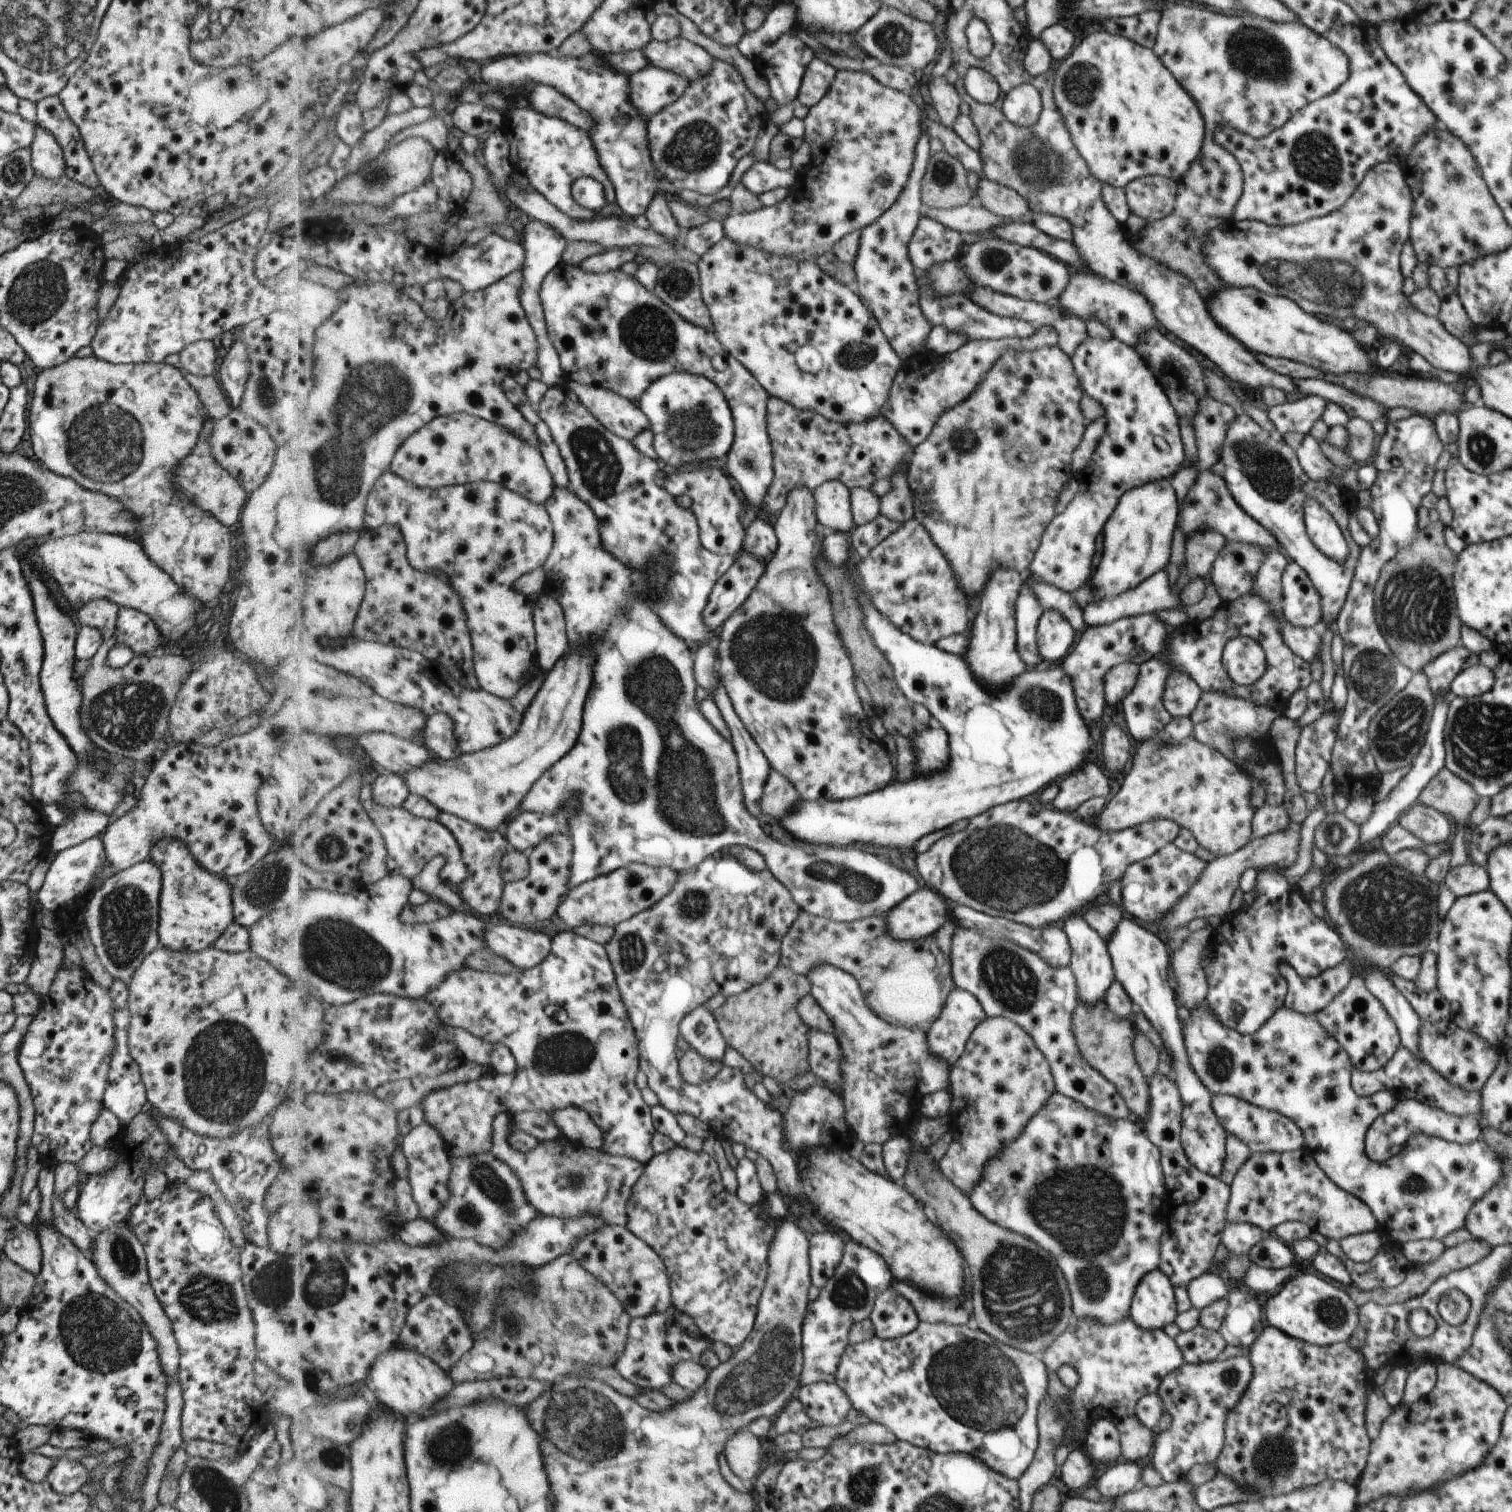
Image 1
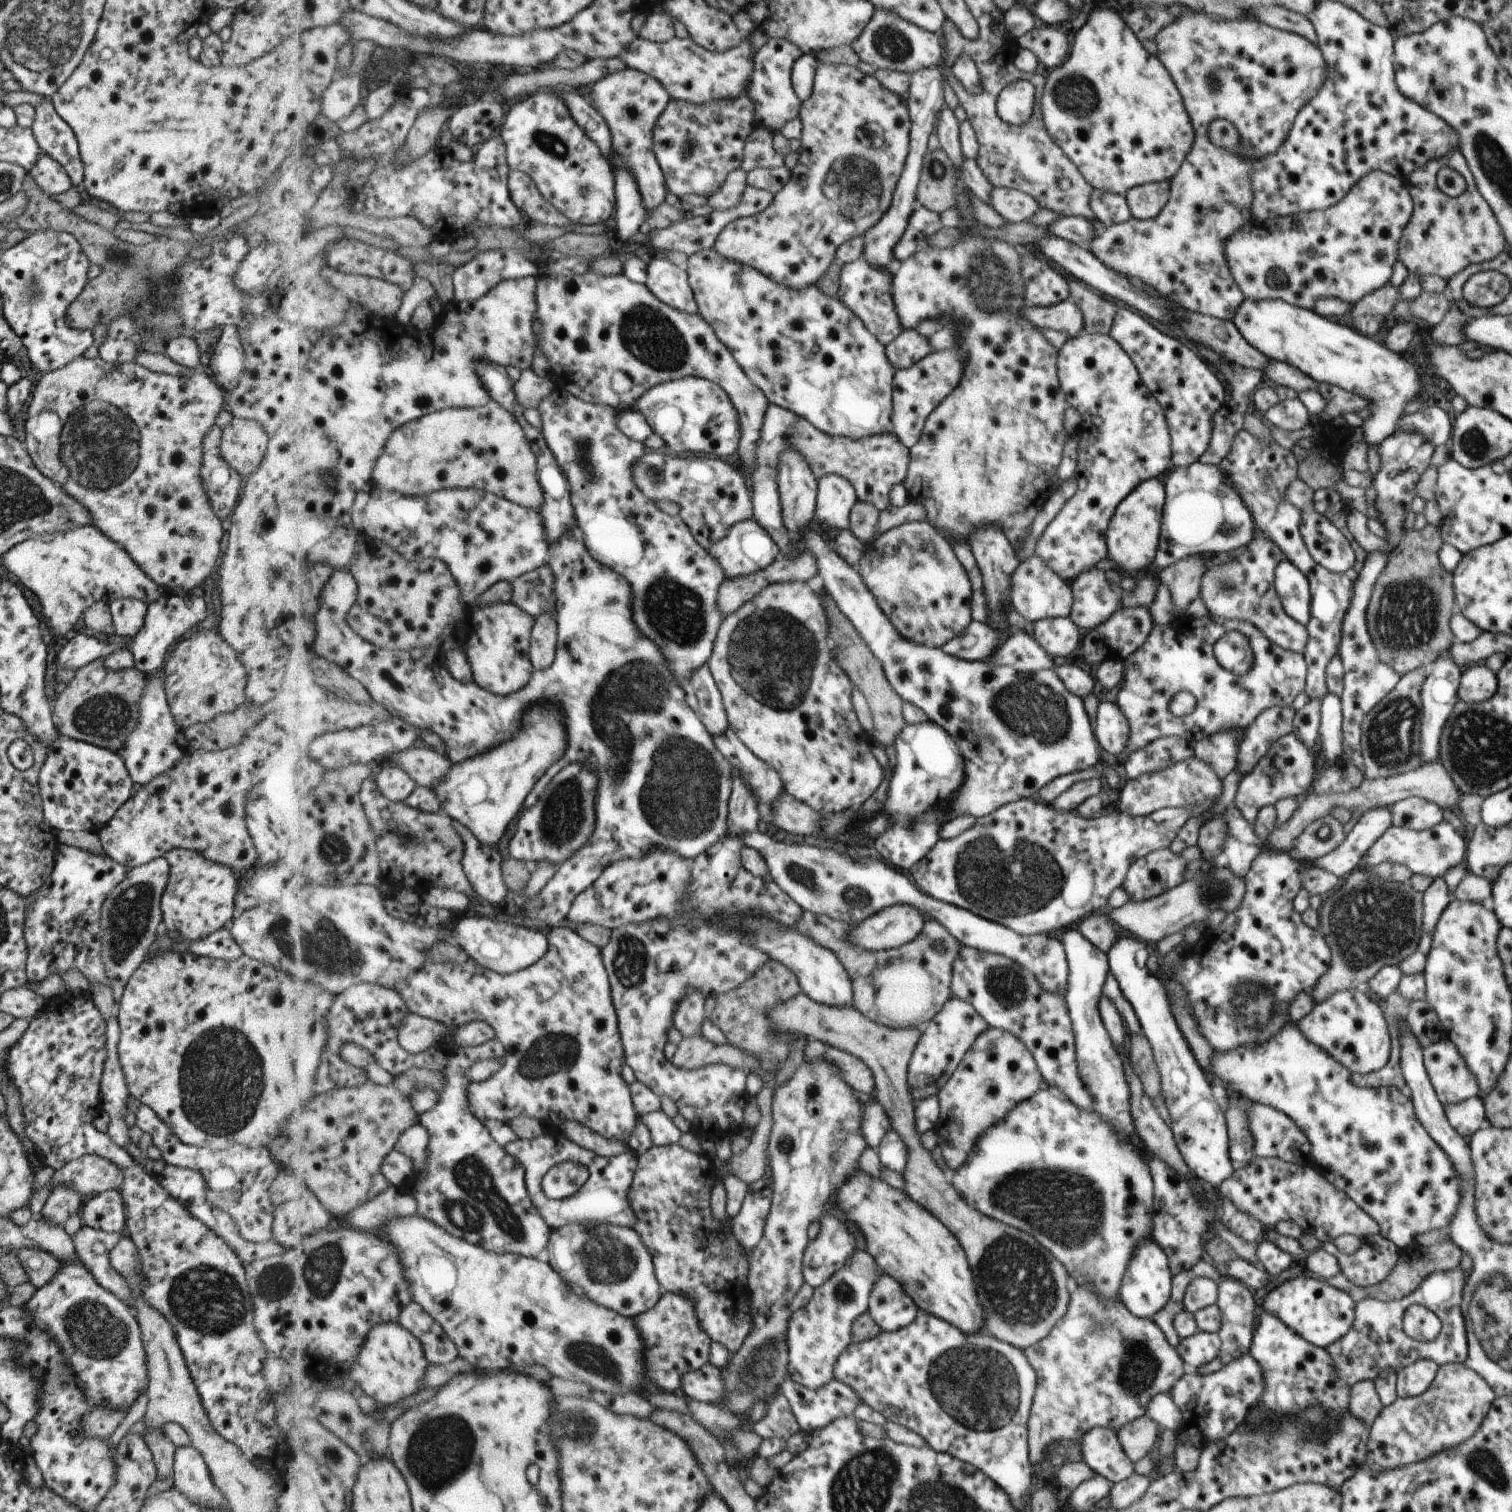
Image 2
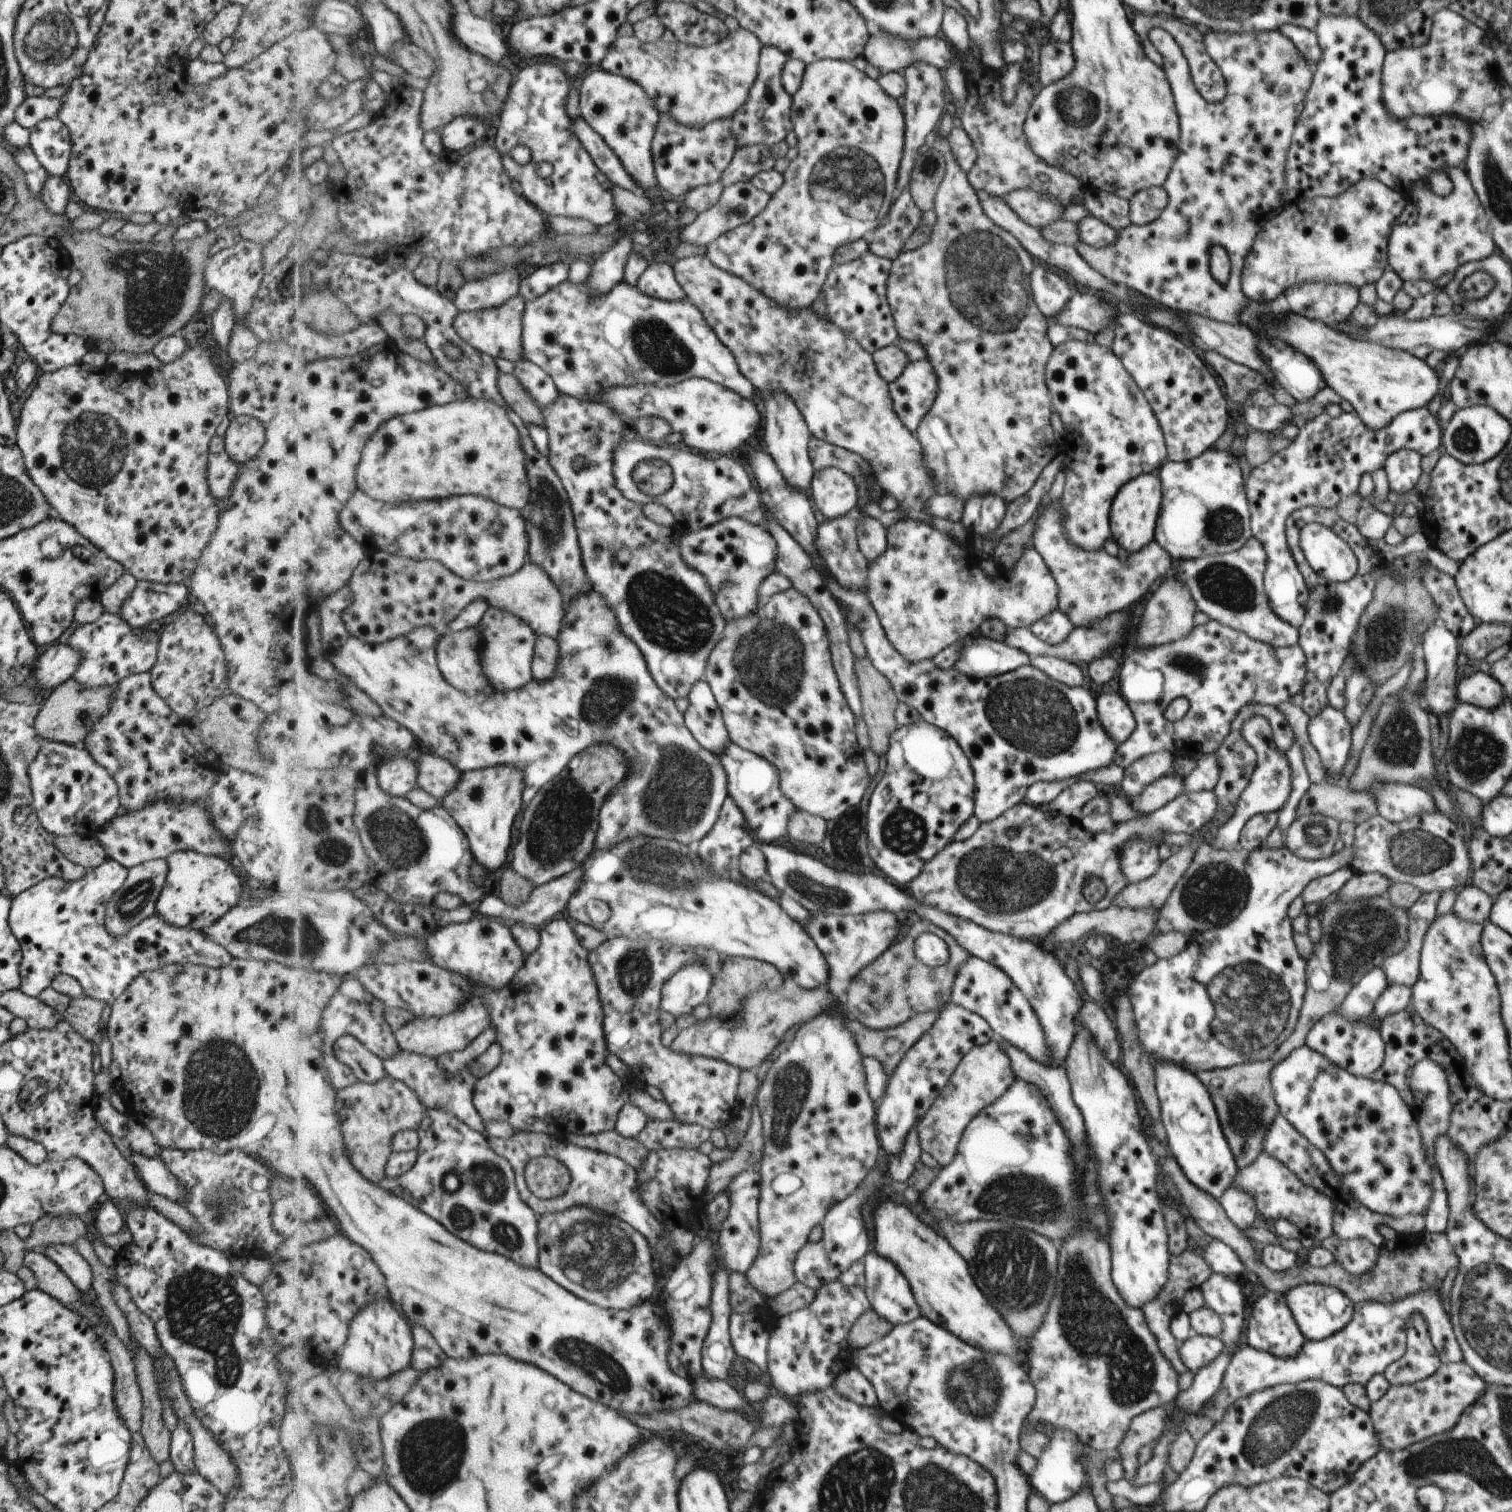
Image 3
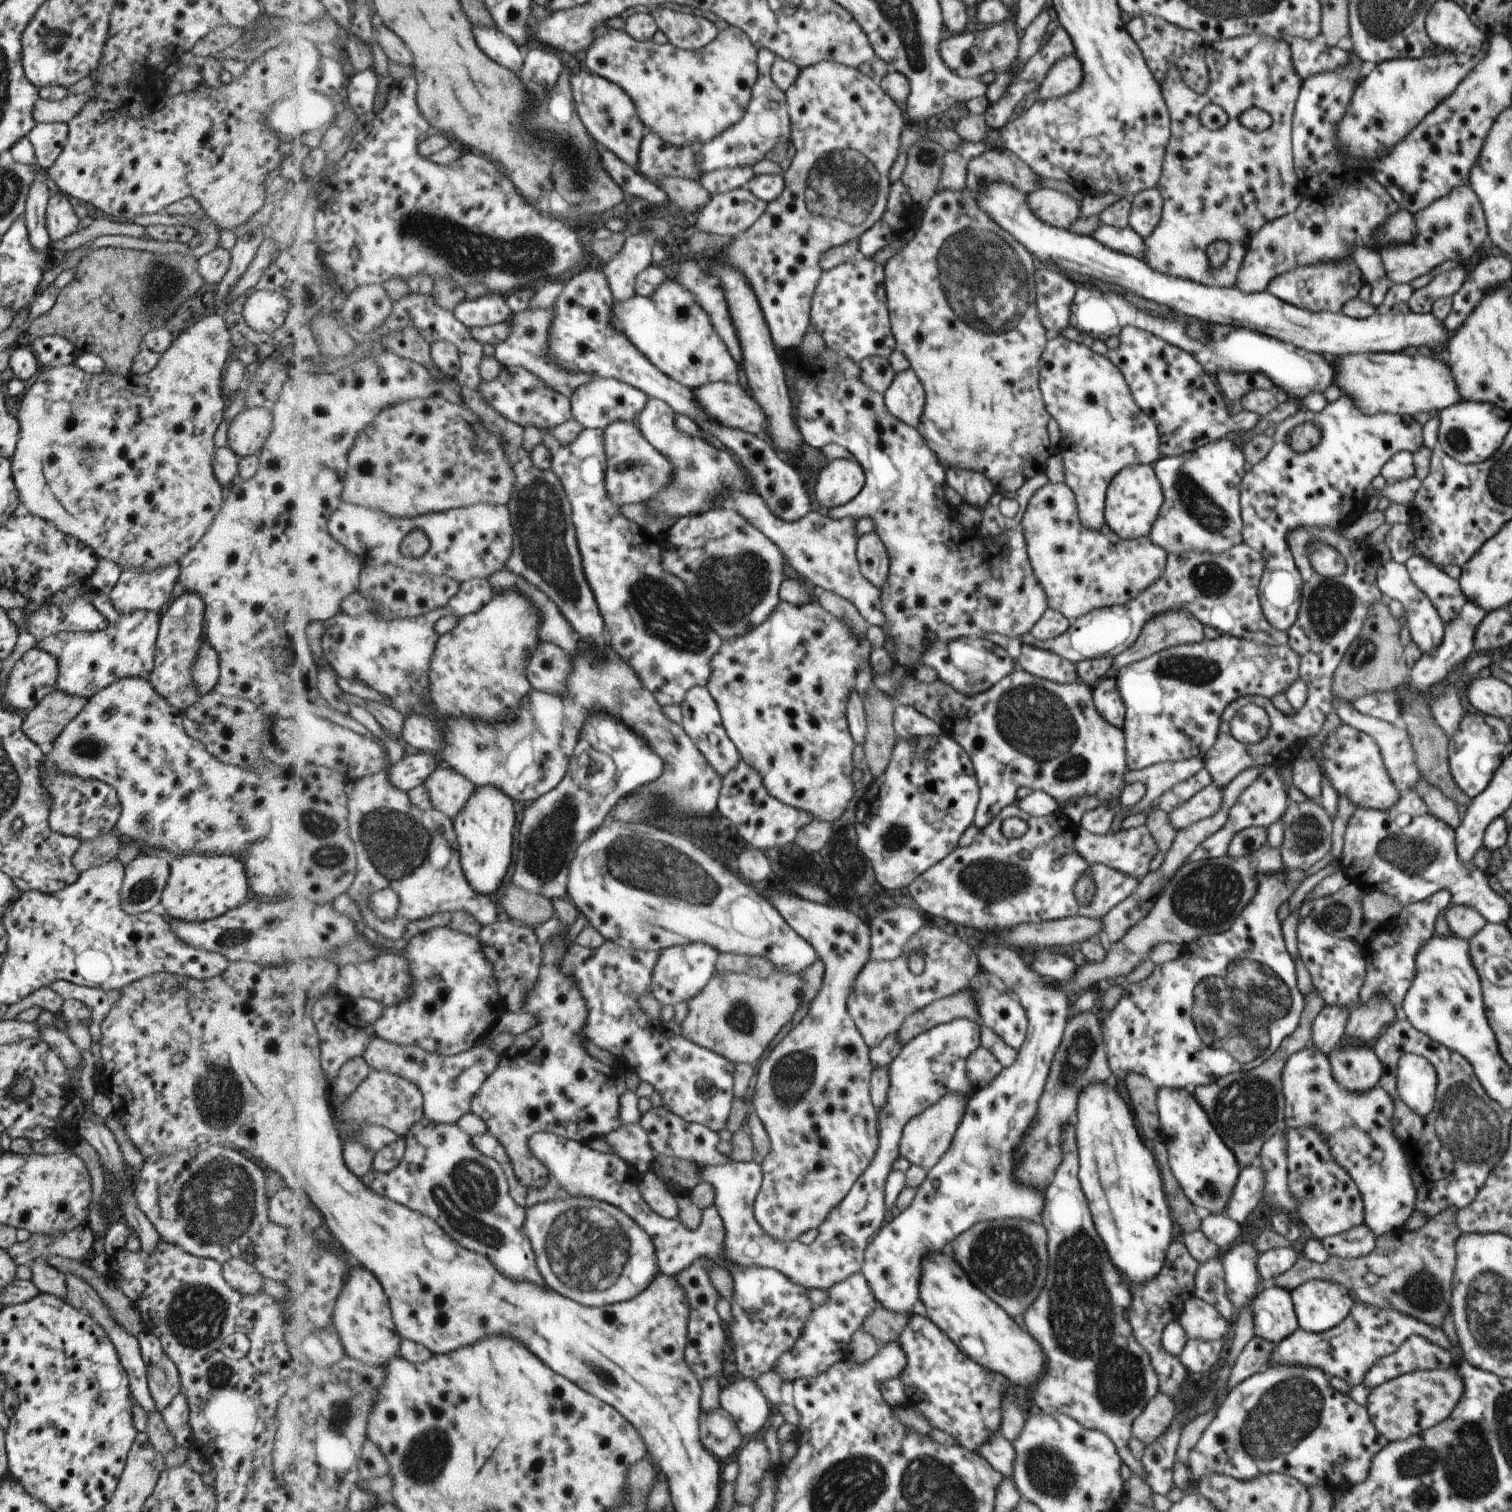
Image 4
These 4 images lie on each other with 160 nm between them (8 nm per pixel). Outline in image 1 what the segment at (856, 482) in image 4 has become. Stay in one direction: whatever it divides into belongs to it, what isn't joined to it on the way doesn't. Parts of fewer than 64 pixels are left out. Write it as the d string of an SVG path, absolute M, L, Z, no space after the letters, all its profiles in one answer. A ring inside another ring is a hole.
M829 481L814 490L818 522L828 531L851 532L856 527L851 489L841 481Z

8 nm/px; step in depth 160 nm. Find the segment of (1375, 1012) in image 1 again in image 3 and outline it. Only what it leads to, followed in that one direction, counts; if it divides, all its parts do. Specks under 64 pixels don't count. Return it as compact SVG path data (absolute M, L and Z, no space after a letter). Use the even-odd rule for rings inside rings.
M1335 1010L1321 1015L1321 1018L1313 1024L1309 1029L1309 1032L1305 1035L1304 1045L1307 1048L1313 1049L1315 1052L1320 1053L1321 1056L1328 1058L1334 1065L1339 1068L1345 1069L1347 1072L1353 1075L1361 1076L1366 1079L1370 1079L1373 1072L1379 1069L1381 1064L1381 1058L1383 1058L1383 1037L1380 1032L1377 1032L1375 1028L1367 1026L1365 1020L1352 1021L1343 1015L1338 1015Z

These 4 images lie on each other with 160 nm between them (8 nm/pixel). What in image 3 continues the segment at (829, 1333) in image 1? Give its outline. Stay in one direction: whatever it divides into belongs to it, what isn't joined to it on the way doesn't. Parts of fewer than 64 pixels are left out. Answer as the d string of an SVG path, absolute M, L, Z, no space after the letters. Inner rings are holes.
M857 1261L837 1280L824 1284L807 1308L779 1318L768 1346L774 1391L793 1400L803 1393L816 1393L833 1386L837 1376L853 1366L851 1330L861 1315L871 1308L865 1265L863 1261Z

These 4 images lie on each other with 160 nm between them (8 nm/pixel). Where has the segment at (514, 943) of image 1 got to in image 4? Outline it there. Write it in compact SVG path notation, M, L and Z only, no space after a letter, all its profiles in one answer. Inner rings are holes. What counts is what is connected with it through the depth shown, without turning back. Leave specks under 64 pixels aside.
M435 927L413 937L403 953L409 960L413 992L405 1002L387 1007L383 1016L373 1024L379 1037L395 1044L417 1045L429 1052L455 1056L471 1050L483 1038L492 1034L506 1009L498 991L493 964L483 954L478 936L469 936L453 928Z

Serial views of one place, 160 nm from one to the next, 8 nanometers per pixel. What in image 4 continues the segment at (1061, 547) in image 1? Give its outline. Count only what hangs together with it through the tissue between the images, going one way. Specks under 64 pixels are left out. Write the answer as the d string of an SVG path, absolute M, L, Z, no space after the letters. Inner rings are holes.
M1049 335L1044 351L1040 354L1040 395L1043 397L1044 407L1049 416L1056 420L1061 433L1057 448L1061 452L1063 483L1072 490L1078 521L1083 528L1098 533L1104 523L1105 491L1113 476L1122 468L1131 465L1151 465L1161 457L1156 424L1137 406L1122 375L1120 369L1107 357L1065 337Z

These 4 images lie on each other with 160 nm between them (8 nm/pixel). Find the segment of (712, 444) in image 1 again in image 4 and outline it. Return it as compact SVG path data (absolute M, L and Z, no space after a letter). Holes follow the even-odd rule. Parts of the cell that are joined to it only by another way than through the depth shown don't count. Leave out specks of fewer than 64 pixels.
M595 378L589 384L580 386L570 398L571 414L585 429L606 429L617 421L637 422L651 397L640 388L617 379ZM721 381L697 387L692 391L700 407L713 421L727 425L729 428L743 429L745 432L757 435L759 438L770 440L768 416L764 413L755 395L749 394L745 390L744 383L733 384L731 381Z

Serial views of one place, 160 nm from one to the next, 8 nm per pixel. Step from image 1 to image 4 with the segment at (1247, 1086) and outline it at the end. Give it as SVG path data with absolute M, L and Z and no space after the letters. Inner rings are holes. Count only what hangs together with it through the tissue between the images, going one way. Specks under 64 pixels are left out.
M1310 1045L1284 1062L1280 1087L1284 1126L1316 1129L1333 1144L1333 1156L1341 1160L1341 1168L1352 1177L1363 1198L1363 1224L1375 1238L1403 1229L1403 1223L1415 1209L1419 1189L1409 1174L1410 1162L1403 1158L1403 1148L1392 1127L1395 1104L1390 1092L1381 1086L1369 1091L1348 1091L1332 1076L1328 1057Z

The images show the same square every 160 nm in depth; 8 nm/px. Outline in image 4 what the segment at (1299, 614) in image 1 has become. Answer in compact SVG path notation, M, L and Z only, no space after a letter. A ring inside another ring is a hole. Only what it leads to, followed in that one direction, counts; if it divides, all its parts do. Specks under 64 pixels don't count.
M1342 394L1335 402L1327 403L1319 412L1301 409L1293 416L1282 420L1275 428L1272 436L1273 446L1265 457L1251 469L1244 473L1240 483L1240 517L1243 520L1241 529L1242 540L1246 545L1263 555L1265 563L1258 582L1258 601L1264 620L1274 629L1286 632L1299 618L1300 596L1302 580L1296 569L1296 563L1289 550L1286 535L1290 530L1305 525L1306 527L1329 527L1334 531L1343 529L1355 518L1327 518L1327 506L1331 508L1329 514L1339 516L1343 506L1343 496L1351 498L1353 512L1359 512L1367 502L1367 486L1371 478L1380 474L1380 468L1398 452L1415 452L1422 446L1421 428L1409 415L1399 416L1391 413L1377 413L1366 415L1353 406L1351 399ZM1311 423L1320 432L1318 443L1305 452L1295 452L1286 441L1288 432L1297 425Z

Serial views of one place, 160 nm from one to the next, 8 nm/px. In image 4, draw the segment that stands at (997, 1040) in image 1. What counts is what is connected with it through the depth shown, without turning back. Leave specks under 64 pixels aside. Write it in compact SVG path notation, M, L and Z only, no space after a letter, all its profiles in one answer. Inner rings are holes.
M985 1047L976 1048L970 1052L965 1059L964 1067L967 1080L975 1090L995 1079L1004 1068ZM957 1093L945 1095L937 1104L910 1120L910 1123L904 1128L900 1150L902 1156L911 1164L925 1167L930 1171L952 1145L957 1125L964 1113L966 1098L967 1096L961 1096Z

